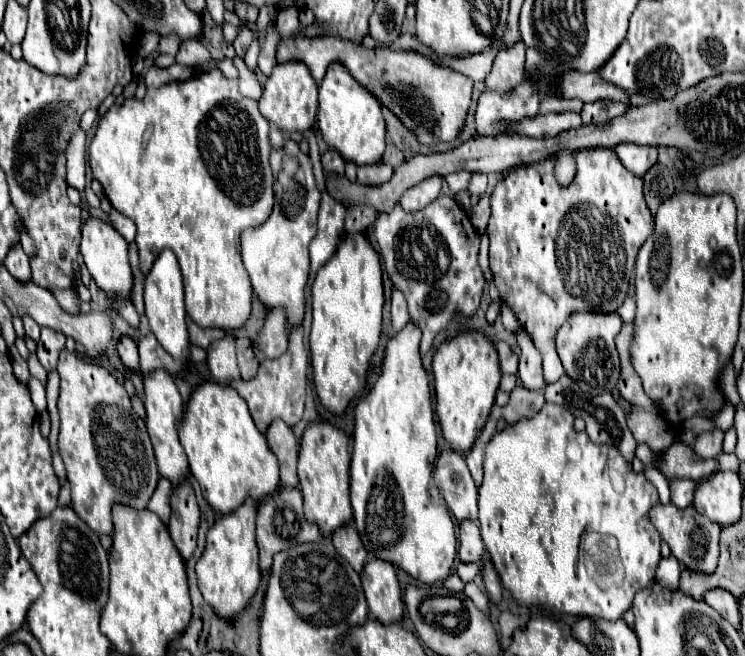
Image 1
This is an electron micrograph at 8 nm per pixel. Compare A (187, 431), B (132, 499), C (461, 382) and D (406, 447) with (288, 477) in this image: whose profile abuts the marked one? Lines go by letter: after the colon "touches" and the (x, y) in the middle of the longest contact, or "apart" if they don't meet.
A: touches (276, 458)
B: apart
C: apart
D: apart

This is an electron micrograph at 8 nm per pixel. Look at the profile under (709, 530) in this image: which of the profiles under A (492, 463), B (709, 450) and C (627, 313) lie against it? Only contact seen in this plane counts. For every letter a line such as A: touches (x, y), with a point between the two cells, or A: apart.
A: touches (653, 524)
B: apart
C: apart

